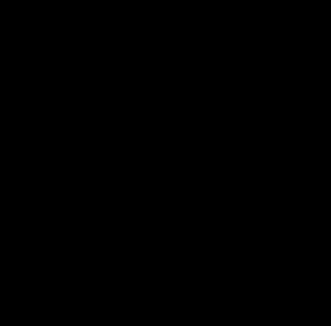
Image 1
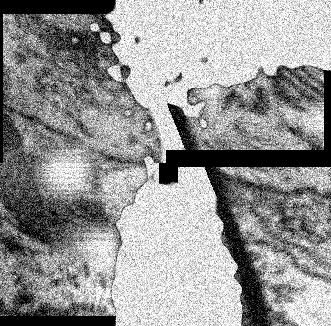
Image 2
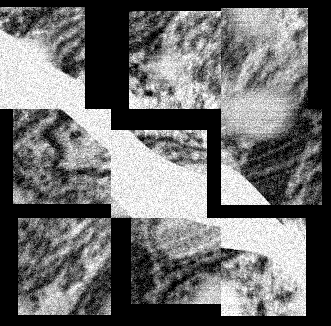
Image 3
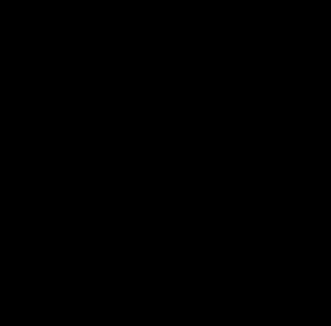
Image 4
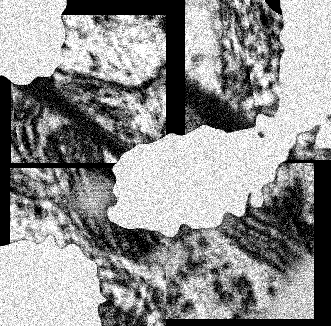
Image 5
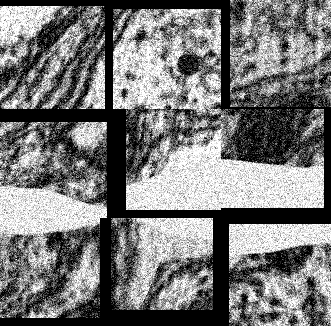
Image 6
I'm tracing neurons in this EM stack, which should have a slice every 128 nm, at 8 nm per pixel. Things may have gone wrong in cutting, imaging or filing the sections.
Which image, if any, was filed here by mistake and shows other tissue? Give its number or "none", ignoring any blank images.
none

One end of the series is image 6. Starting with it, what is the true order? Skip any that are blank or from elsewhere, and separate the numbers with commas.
6, 3, 2, 5

